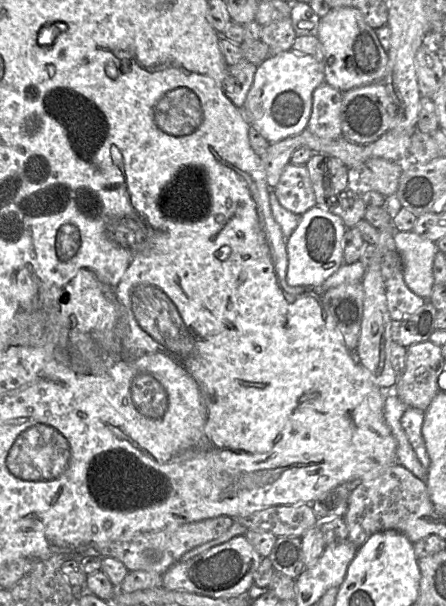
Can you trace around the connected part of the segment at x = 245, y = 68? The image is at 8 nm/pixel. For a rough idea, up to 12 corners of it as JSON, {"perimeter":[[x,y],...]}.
{"perimeter":[[244,57],[227,68],[224,90],[243,108],[257,66]]}

